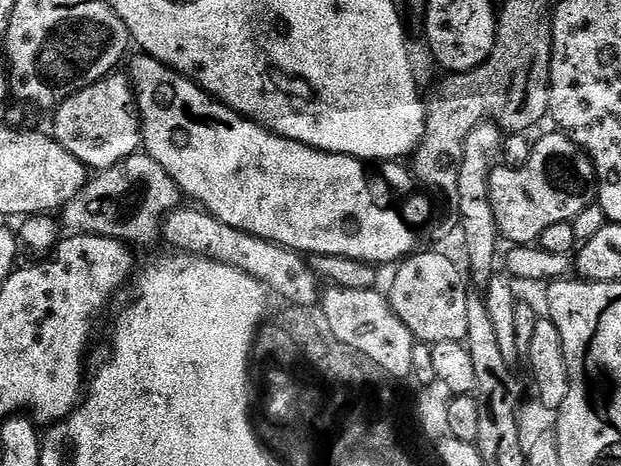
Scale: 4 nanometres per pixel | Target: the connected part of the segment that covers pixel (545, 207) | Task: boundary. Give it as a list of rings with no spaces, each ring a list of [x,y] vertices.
[[[562,132],[535,138],[529,160],[520,166],[496,165],[491,172],[487,196],[495,213],[499,233],[511,244],[538,243],[541,232],[552,224],[572,223],[585,208],[596,205],[597,179],[591,158]]]

